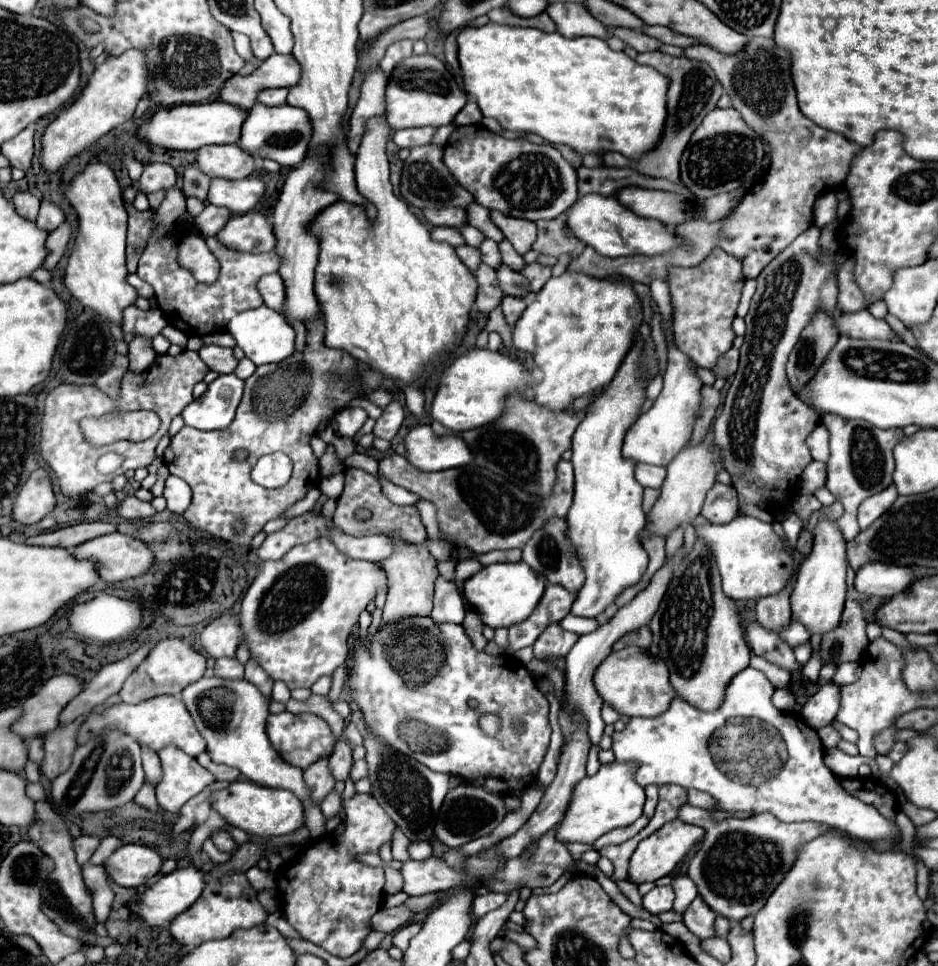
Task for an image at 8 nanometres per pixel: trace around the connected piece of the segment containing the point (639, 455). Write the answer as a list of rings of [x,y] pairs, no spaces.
[[[667,327],[665,339],[668,346],[669,365],[663,377],[663,391],[659,393],[657,401],[649,411],[645,411],[635,425],[627,431],[625,443],[623,443],[623,455],[641,463],[651,465],[667,465],[689,441],[691,437],[691,425],[697,417],[699,401],[701,401],[701,381],[693,373],[689,365],[689,357],[685,353],[679,353],[679,349],[672,343],[671,328]]]

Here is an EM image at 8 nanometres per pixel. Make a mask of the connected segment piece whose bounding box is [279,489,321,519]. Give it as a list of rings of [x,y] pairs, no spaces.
[[[311,489],[311,493],[307,493],[297,505],[289,507],[287,511],[283,511],[279,517],[281,517],[281,519],[291,519],[291,517],[295,517],[295,515],[301,515],[301,513],[305,513],[305,511],[311,511],[311,509],[315,507],[315,503],[319,501],[319,497],[321,497],[321,491],[319,491],[319,489]]]

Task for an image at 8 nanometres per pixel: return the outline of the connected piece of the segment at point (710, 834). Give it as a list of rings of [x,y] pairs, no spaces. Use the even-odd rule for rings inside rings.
[[[683,805],[679,819],[705,829],[705,839],[699,851],[693,855],[687,867],[687,875],[695,881],[703,901],[729,921],[741,923],[747,915],[755,915],[783,881],[797,859],[797,851],[819,835],[833,831],[821,823],[783,823],[771,813],[759,813],[757,817],[739,819],[727,817],[715,821],[711,811]]]

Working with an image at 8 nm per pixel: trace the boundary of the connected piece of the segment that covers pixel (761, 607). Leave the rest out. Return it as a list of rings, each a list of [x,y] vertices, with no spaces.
[[[793,579],[779,593],[757,601],[757,607],[755,607],[757,621],[765,629],[779,633],[779,629],[783,629],[783,625],[787,625],[787,621],[791,619],[791,603],[789,603],[791,591],[793,591]]]

